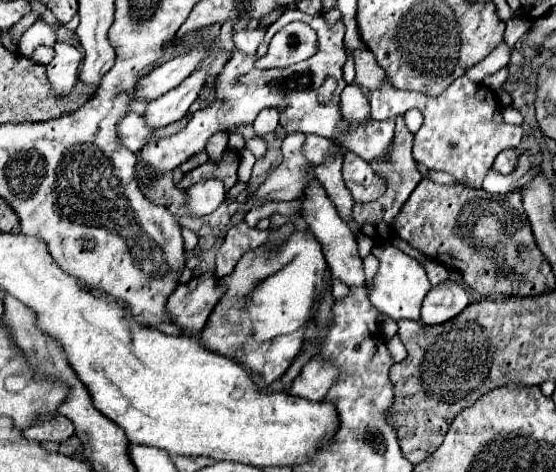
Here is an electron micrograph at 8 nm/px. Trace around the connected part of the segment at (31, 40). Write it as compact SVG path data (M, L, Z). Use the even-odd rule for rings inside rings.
M35 22L19 40L19 54L25 56L25 58L31 58L33 56L33 50L37 46L53 46L57 42L57 34L55 34L55 28L45 24L45 22Z

